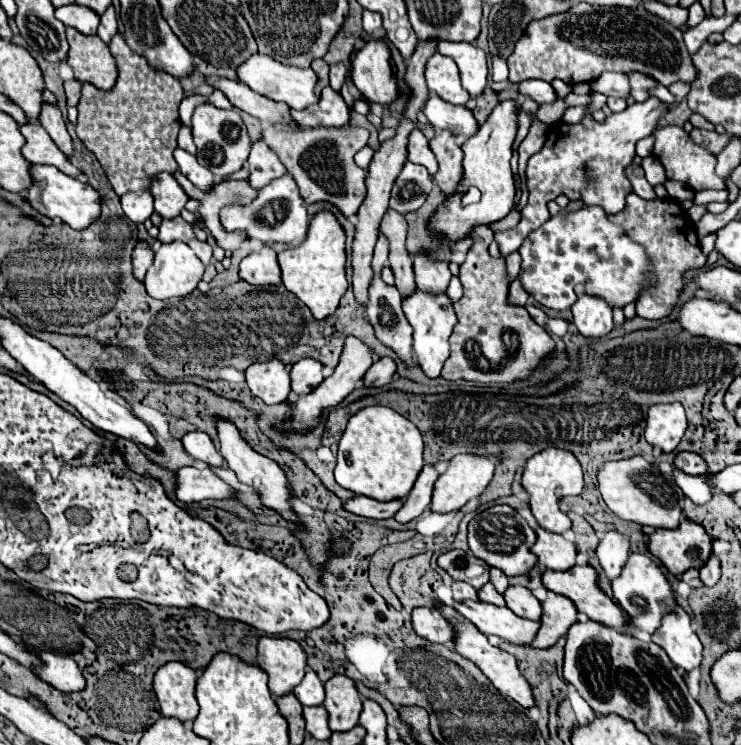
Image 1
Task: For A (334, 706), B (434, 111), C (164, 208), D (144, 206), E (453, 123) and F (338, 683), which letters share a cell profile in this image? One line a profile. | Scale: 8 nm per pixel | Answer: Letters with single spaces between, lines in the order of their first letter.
A F
B E
C
D

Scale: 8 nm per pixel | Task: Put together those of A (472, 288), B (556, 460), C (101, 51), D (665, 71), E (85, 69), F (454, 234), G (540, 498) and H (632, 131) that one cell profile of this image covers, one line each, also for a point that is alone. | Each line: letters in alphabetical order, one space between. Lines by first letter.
A
B G
C E
D
F
H

